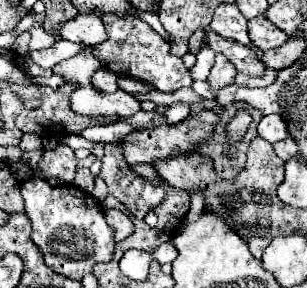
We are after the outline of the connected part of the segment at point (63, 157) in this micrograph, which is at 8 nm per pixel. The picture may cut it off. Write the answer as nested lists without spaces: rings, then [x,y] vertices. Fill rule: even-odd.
[[[57,144],[55,150],[45,150],[39,162],[43,178],[59,178],[61,184],[73,184],[77,158],[65,144]]]

